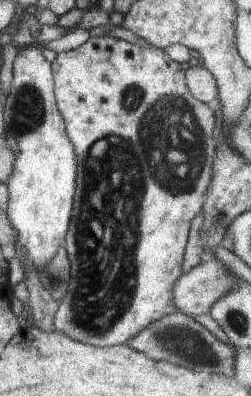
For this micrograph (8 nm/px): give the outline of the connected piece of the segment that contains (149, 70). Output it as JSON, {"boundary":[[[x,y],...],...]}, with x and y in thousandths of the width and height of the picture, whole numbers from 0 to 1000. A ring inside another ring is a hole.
{"boundary":[[[398,91],[355,96],[331,114],[251,134],[231,134],[211,157],[211,182],[219,182],[219,242],[227,242],[227,268],[235,268],[235,285],[251,295],[251,311],[259,311],[259,331],[283,333],[283,354],[299,354],[299,384],[315,384],[315,495],[299,495],[295,525],[299,551],[283,556],[283,581],[267,583],[259,606],[259,631],[279,662],[279,705],[275,727],[259,747],[247,753],[247,763],[235,768],[235,788],[219,798],[219,828],[291,859],[307,859],[323,866],[378,871],[382,876],[454,876],[466,871],[506,871],[550,838],[570,836],[570,828],[586,828],[598,818],[618,816],[618,808],[645,806],[681,788],[705,788],[705,775],[693,765],[693,722],[697,715],[721,702],[721,667],[729,667],[729,641],[737,641],[737,621],[745,621],[745,606],[753,606],[753,561],[761,551],[777,551],[793,535],[801,535],[801,520],[817,515],[817,500],[825,500],[825,485],[841,475],[845,449],[853,444],[849,429],[849,389],[857,389],[857,348],[849,348],[849,328],[857,328],[857,293],[849,293],[849,278],[825,268],[809,255],[793,258],[749,222],[741,212],[741,179],[721,172],[721,164],[673,146],[673,136],[653,124],[629,124],[625,119],[602,119],[594,111],[562,116],[562,111],[522,111],[498,106],[498,101],[458,101],[442,91]]]}

